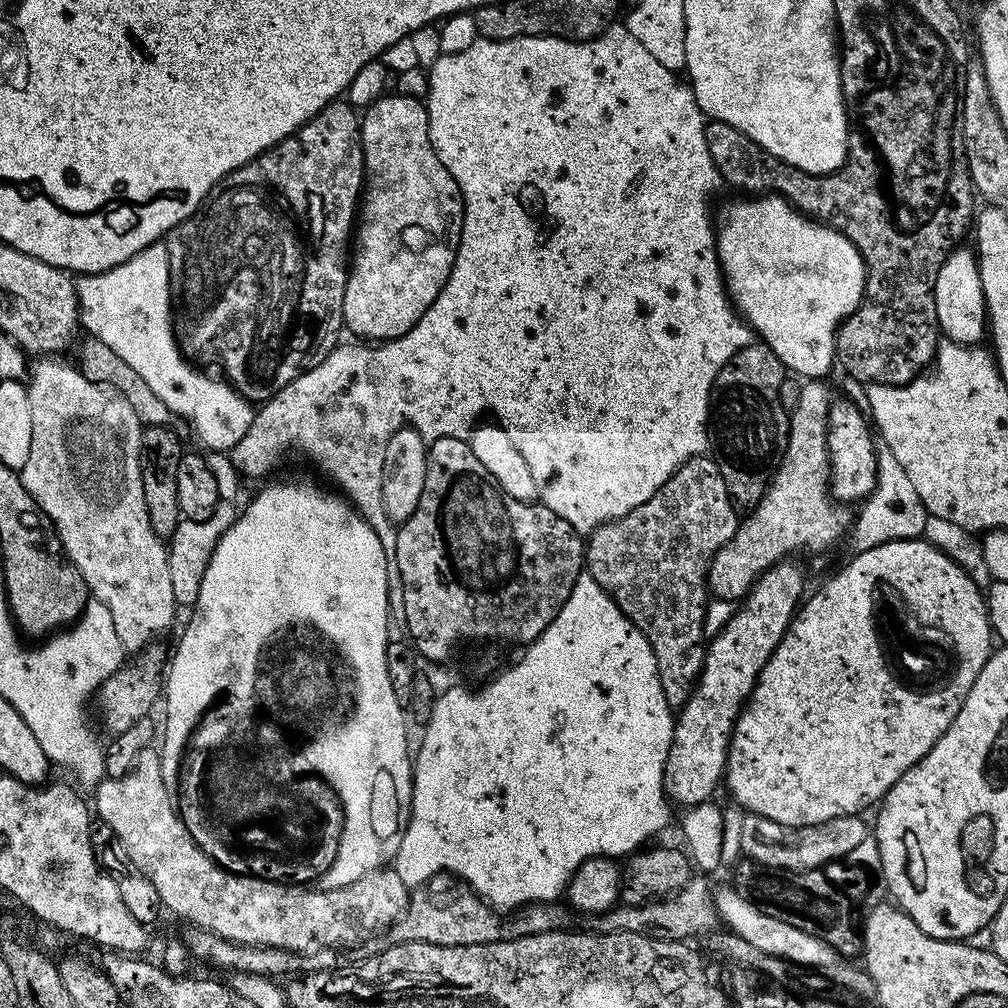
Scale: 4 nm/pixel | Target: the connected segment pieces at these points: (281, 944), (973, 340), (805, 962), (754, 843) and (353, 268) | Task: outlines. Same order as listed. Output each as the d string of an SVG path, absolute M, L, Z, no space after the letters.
M149 746L142 750L130 774L113 780L101 780L94 789L94 795L94 812L99 823L114 830L116 840L126 846L130 862L134 862L134 866L138 866L138 870L142 870L142 874L150 878L154 890L158 890L161 905L167 911L169 908L174 915L189 920L189 925L227 940L239 944L258 944L262 948L281 948L297 954L304 954L315 948L336 950L339 949L339 944L360 944L363 940L370 939L375 932L383 933L401 919L408 908L409 885L404 884L402 878L398 878L396 869L392 866L370 870L370 874L362 874L362 878L358 878L358 882L350 882L350 886L316 886L316 889L292 889L287 888L287 883L284 882L247 874L231 876L230 873L223 872L212 861L215 859L209 853L203 852L194 842L194 838L190 838L190 830L186 830L180 813L176 811L174 797L166 782L162 782L162 762L155 747Z
M957 247L944 257L934 282L934 306L941 333L953 344L979 345L986 336L986 309L978 256L971 247Z
M731 886L717 887L714 892L716 915L727 931L738 934L738 938L746 938L755 948L765 954L774 954L780 960L788 961L789 965L801 964L804 970L828 970L837 963L835 949L826 942L806 934L806 930L798 930L798 926L790 926L790 922L781 922L778 918L770 918L770 914L762 914L758 906L746 902L742 894L738 894Z
M859 815L843 816L842 818L830 818L830 822L816 824L813 828L805 828L799 833L797 840L789 844L767 844L756 836L745 835L742 840L742 848L757 864L765 864L771 868L784 868L788 872L805 872L815 868L823 869L824 864L831 860L843 861L851 850L856 849L863 839L870 834L870 828L860 821Z
M385 94L371 104L363 113L360 126L360 141L364 147L364 186L362 189L362 203L358 208L358 227L354 232L354 255L350 260L348 273L348 285L346 286L346 298L344 299L344 323L347 331L353 332L353 337L363 338L368 342L387 342L397 340L402 334L406 334L430 310L434 298L442 294L442 286L450 278L450 270L456 261L456 251L460 245L462 234L462 222L464 221L464 199L458 190L458 182L442 166L438 154L434 154L434 146L430 142L430 130L428 129L428 110L423 99L415 100L412 96L392 96Z

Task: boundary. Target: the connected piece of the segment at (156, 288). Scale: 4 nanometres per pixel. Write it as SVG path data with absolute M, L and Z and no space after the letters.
M163 243L151 244L142 249L134 258L124 264L114 266L105 272L96 272L92 276L81 275L76 280L76 298L78 314L82 324L88 327L89 337L106 342L122 362L133 368L134 374L150 386L150 390L171 410L173 417L189 420L196 427L196 436L205 444L205 449L214 452L231 453L238 442L242 442L242 434L250 430L250 422L254 415L254 408L245 400L231 384L223 379L211 380L195 363L189 362L180 345L176 343L176 333L172 323L172 291L168 289L168 250Z

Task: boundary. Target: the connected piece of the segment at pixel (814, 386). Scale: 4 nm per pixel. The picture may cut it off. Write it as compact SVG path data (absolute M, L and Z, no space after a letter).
M809 379L807 382L801 384L800 393L796 396L796 405L790 408L788 441L786 442L786 450L782 454L782 462L776 468L776 473L772 476L772 480L768 483L768 488L762 494L760 501L756 503L751 512L747 513L747 515L737 523L734 538L730 538L730 542L726 542L726 546L722 546L716 551L708 567L708 590L715 599L728 600L731 602L743 601L744 597L748 595L748 591L752 588L752 583L754 583L767 568L779 564L782 560L795 557L795 552L820 552L823 548L830 547L840 535L843 537L845 533L849 531L850 525L853 523L853 513L848 513L847 510L844 509L847 507L834 502L830 491L830 477L828 474L828 410L834 403L833 397L828 397L827 383L825 383L823 379Z

